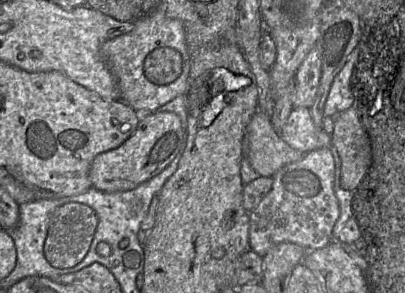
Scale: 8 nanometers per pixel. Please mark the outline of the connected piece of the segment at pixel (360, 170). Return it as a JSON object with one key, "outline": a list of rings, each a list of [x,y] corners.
{"outline":[[[353,106],[334,117],[330,137],[331,148],[337,152],[341,162],[340,186],[353,192],[366,176],[372,162],[369,137]]]}

